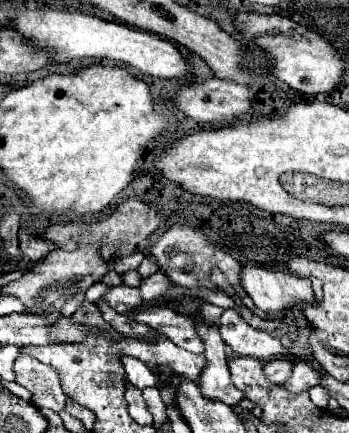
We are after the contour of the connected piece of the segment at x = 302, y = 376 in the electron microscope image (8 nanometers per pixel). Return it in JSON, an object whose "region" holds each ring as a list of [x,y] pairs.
{"region":[[[300,361],[294,365],[292,377],[284,383],[286,391],[290,393],[302,393],[308,391],[310,387],[318,385],[320,381],[320,371],[318,371],[318,363],[316,361]]]}

